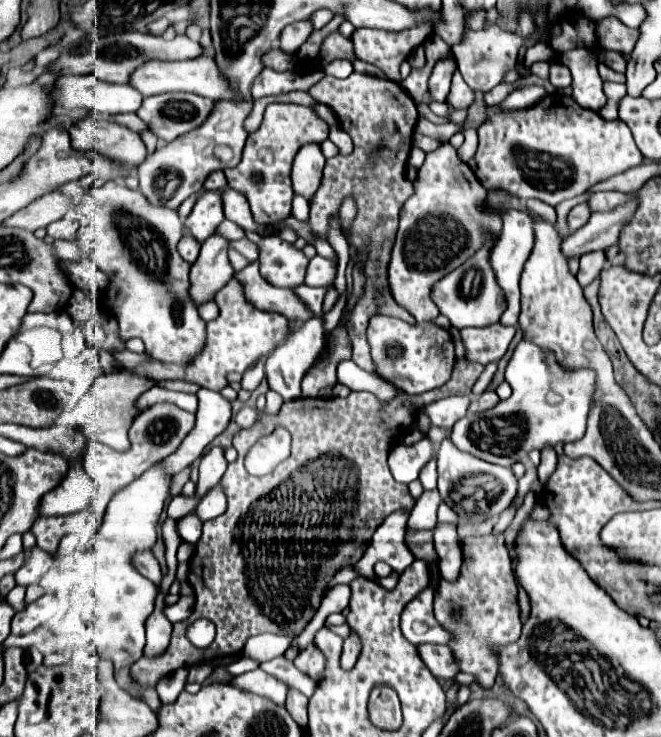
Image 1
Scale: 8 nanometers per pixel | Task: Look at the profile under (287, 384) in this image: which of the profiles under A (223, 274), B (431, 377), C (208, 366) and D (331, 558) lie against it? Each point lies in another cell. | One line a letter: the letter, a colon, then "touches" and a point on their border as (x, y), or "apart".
A: apart
B: apart
C: touches (281, 344)
D: touches (293, 399)

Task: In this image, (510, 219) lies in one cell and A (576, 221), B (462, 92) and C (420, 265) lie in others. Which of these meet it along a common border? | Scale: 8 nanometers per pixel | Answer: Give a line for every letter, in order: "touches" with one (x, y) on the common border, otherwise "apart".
A: apart
B: apart
C: touches (501, 227)

